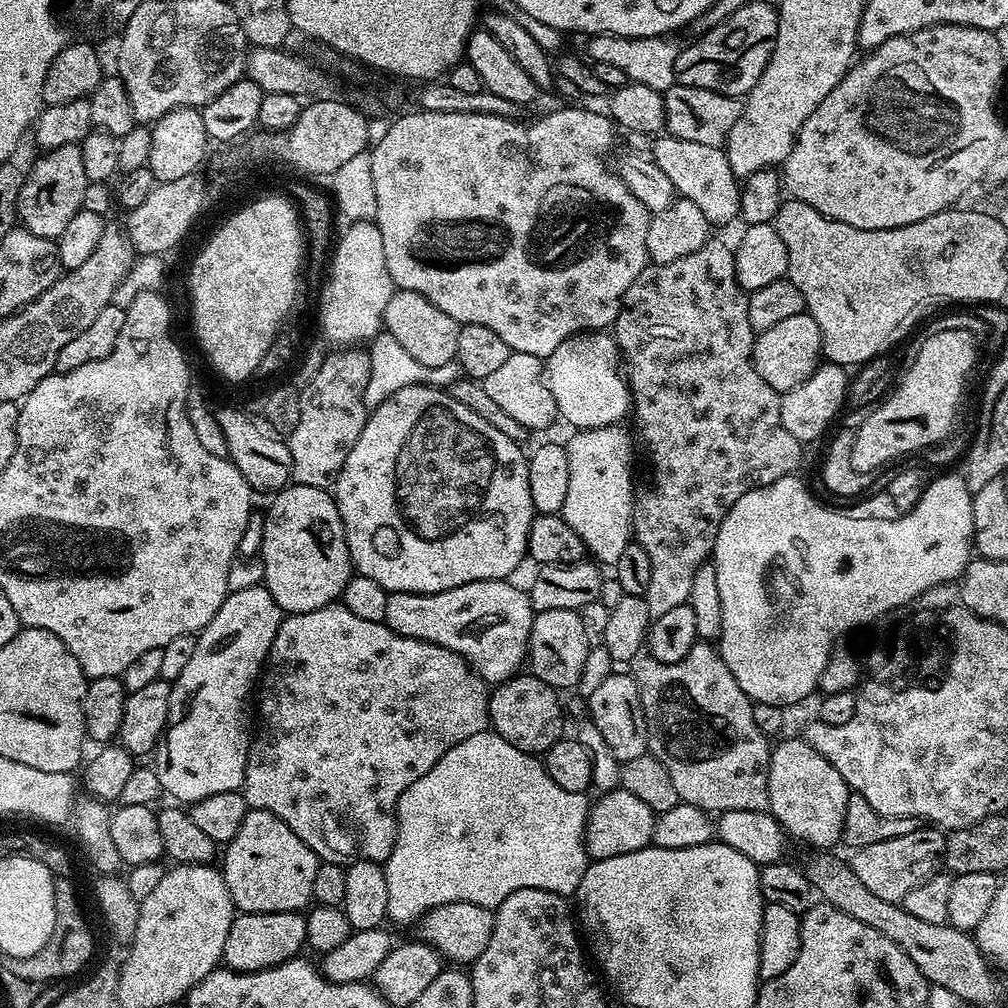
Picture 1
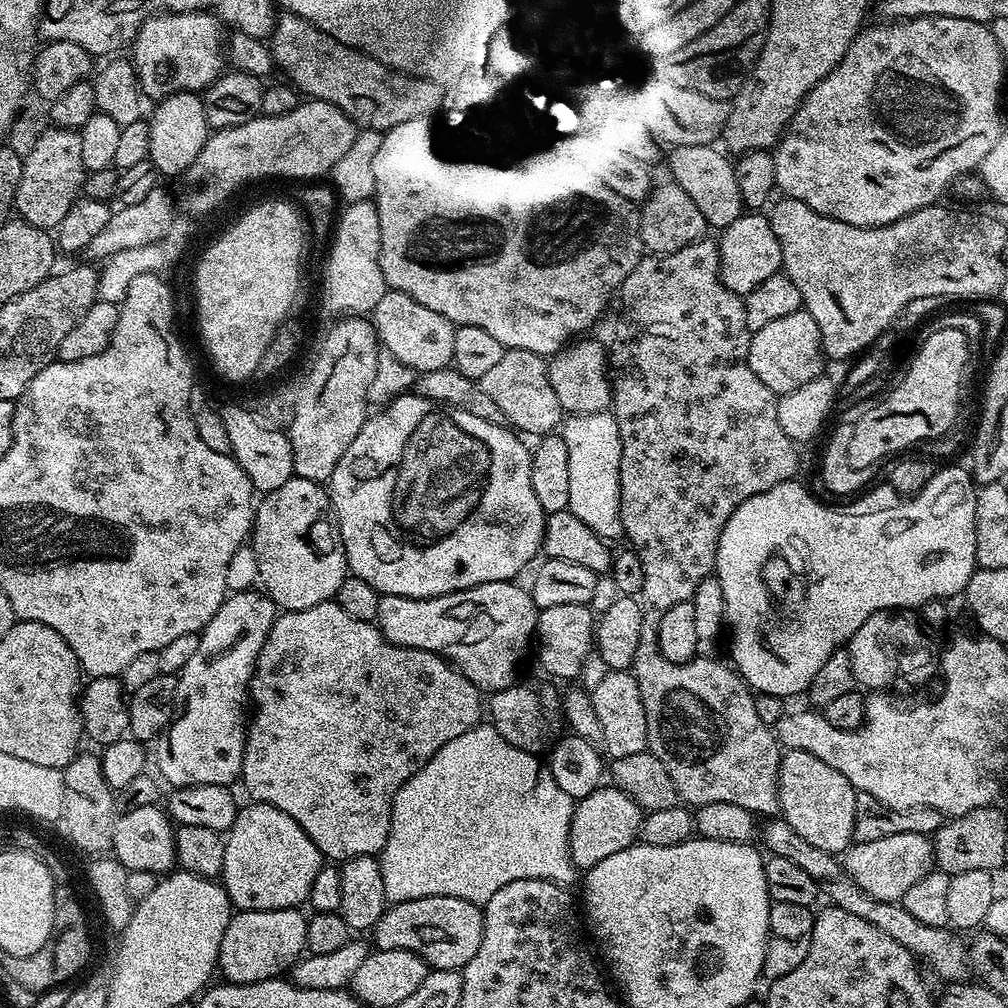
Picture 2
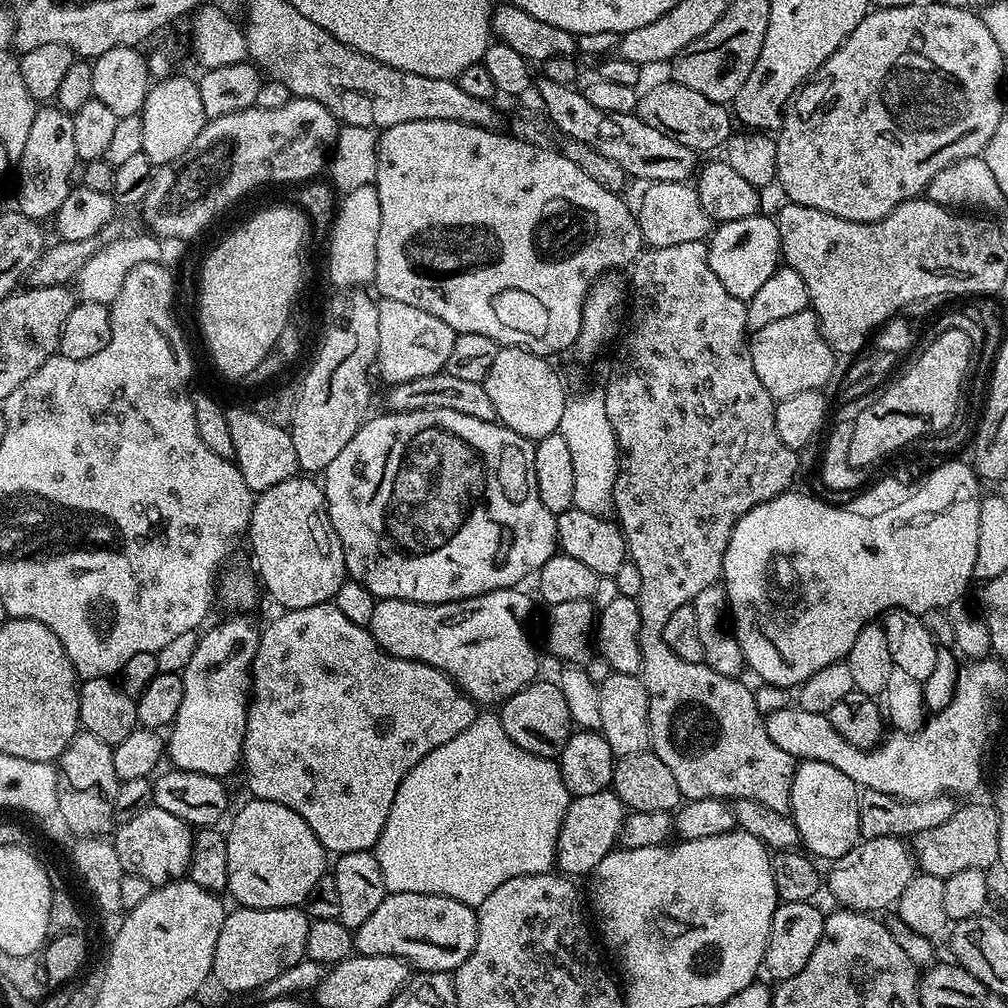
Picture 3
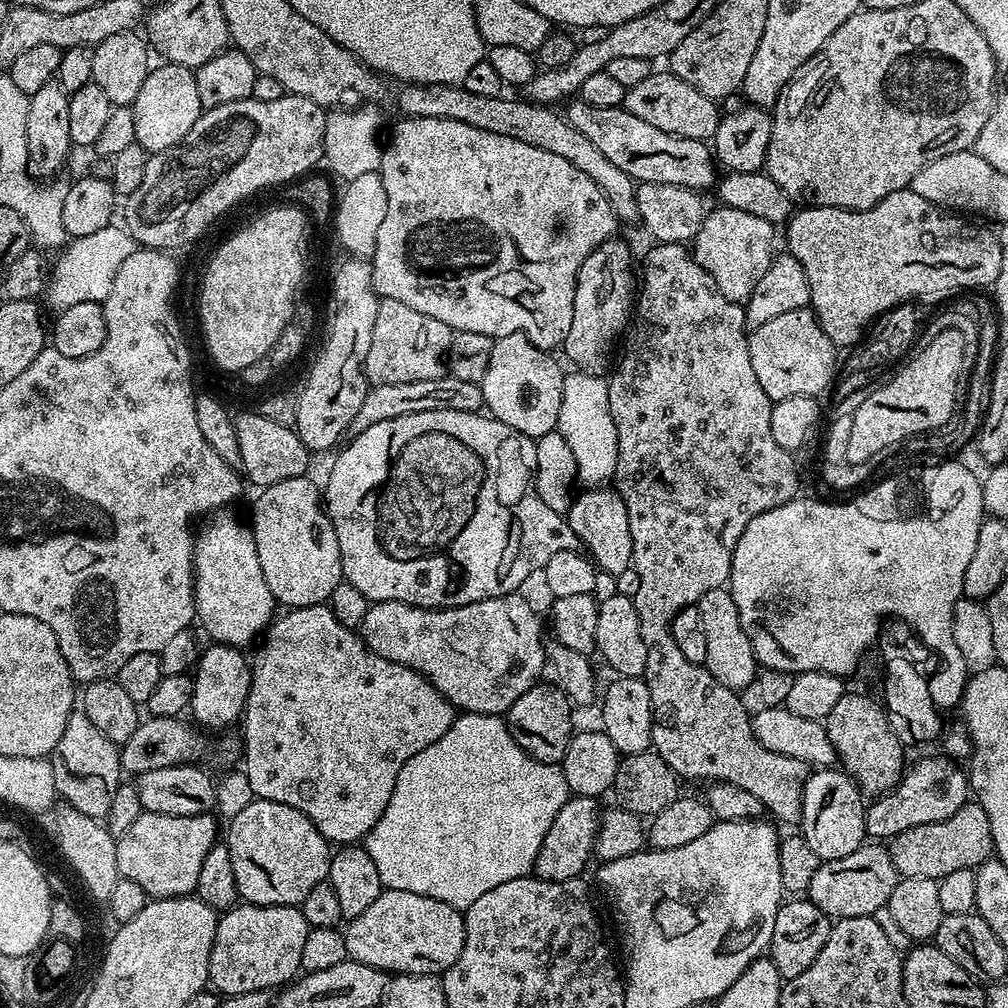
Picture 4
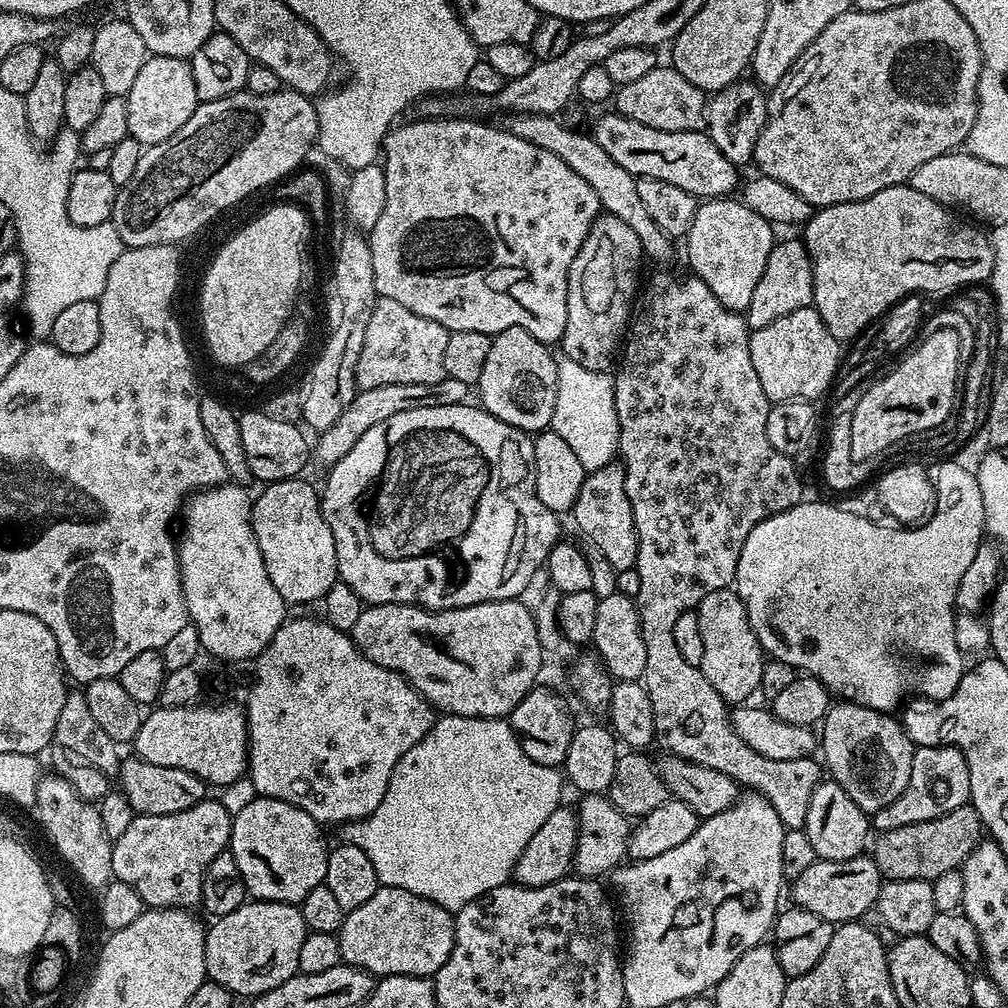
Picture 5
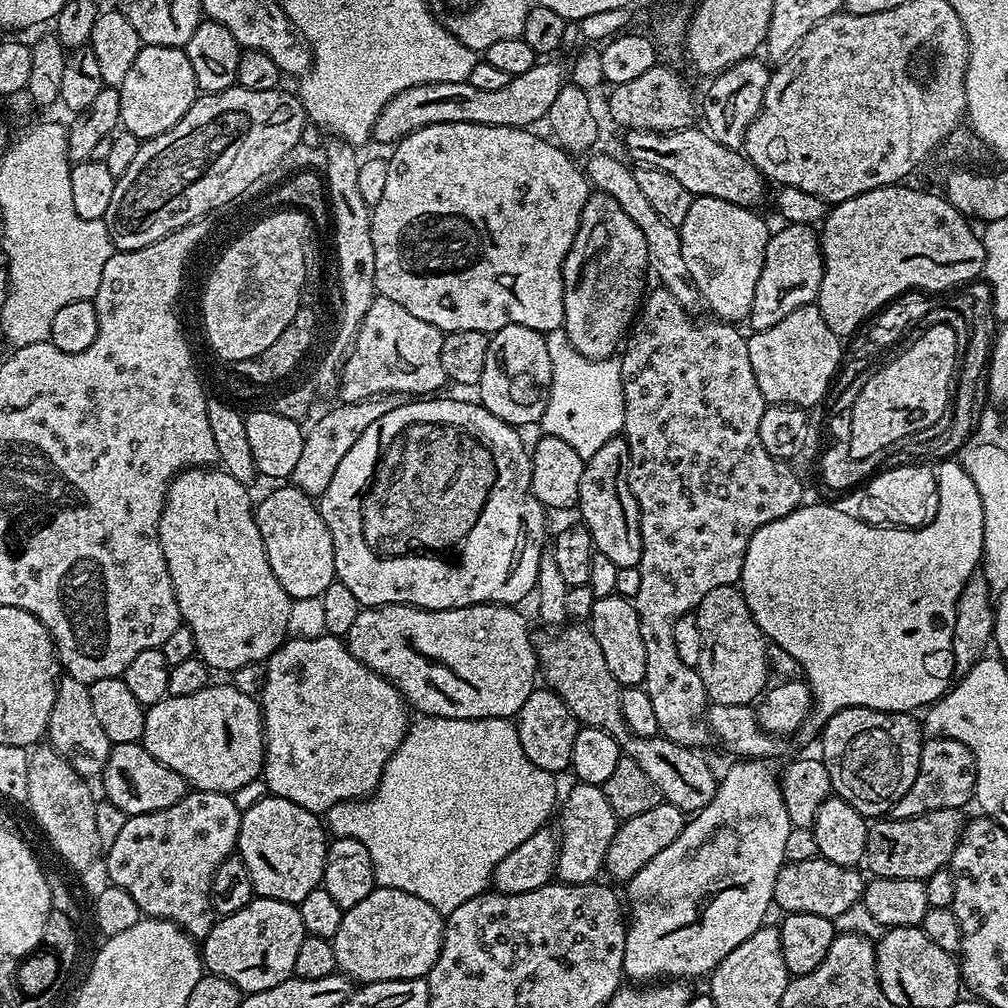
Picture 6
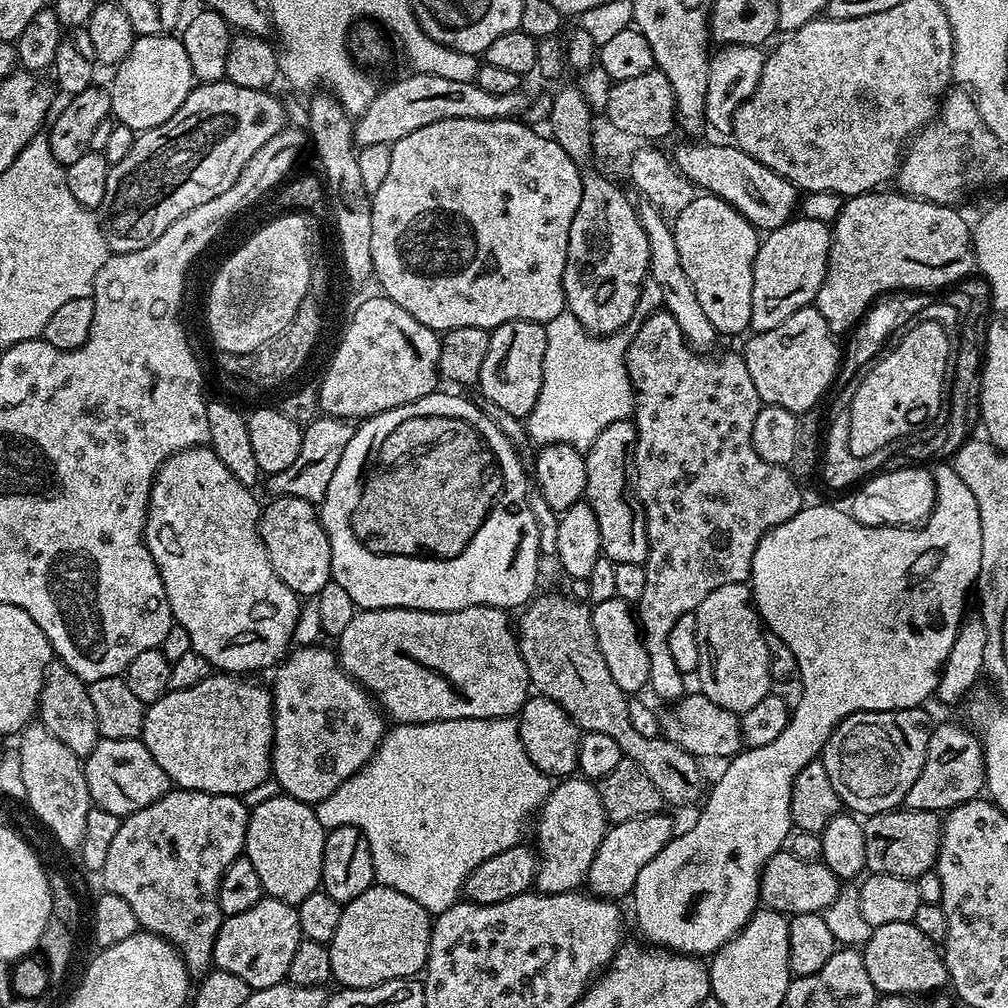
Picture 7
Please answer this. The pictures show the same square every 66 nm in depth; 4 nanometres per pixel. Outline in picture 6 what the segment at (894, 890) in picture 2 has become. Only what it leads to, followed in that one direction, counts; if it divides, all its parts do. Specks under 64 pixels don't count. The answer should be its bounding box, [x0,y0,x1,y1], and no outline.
[774,858,866,918]

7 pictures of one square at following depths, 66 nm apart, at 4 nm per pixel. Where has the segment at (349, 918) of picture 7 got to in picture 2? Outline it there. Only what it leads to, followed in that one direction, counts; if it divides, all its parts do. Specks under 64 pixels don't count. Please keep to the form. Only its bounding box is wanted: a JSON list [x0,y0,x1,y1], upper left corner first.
[370,896,484,970]

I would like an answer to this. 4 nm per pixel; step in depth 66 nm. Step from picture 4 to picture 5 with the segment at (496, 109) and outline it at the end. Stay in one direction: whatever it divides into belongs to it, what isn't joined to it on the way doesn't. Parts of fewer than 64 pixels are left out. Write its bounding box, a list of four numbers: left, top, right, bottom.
[503,112,673,261]

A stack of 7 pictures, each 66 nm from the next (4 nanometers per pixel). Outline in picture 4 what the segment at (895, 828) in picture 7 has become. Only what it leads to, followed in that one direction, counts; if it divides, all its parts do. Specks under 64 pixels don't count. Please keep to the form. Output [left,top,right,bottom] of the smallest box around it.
[886,802,993,882]

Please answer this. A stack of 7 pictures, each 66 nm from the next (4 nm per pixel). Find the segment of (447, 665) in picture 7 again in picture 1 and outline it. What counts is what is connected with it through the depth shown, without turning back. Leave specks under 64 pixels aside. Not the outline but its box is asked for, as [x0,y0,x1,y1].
[384,579,534,686]

